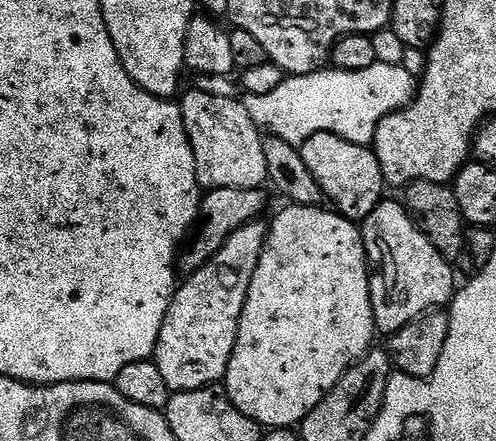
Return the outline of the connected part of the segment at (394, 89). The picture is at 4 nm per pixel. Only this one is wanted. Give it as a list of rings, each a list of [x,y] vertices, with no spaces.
[[[375,64],[363,71],[326,67],[318,69],[316,73],[286,76],[285,81],[275,87],[275,91],[267,91],[267,95],[246,96],[243,104],[258,129],[298,147],[316,133],[334,133],[356,145],[372,146],[373,136],[383,118],[405,108],[415,96],[415,77],[407,70],[405,65]]]

